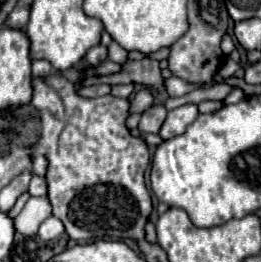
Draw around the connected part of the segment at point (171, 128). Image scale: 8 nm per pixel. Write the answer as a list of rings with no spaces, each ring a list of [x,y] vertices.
[[[187,104],[187,106],[179,106],[175,110],[171,110],[159,130],[159,136],[163,140],[169,140],[169,138],[175,138],[177,134],[183,134],[187,130],[187,126],[197,118],[199,110],[195,104]]]

